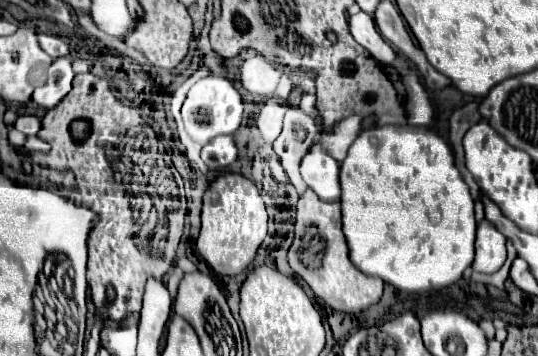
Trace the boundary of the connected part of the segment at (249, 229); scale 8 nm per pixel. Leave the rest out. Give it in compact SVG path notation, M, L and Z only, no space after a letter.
M225 172L213 180L203 196L201 232L197 238L197 252L205 258L209 268L219 276L237 276L245 272L265 236L267 212L257 186L243 174L231 172Z

